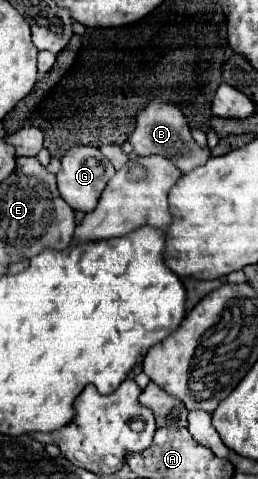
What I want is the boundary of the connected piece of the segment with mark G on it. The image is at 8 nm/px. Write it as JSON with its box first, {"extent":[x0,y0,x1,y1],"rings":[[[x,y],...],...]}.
{"extent":[57,145,115,213],"rings":[[[79,145],[79,147],[71,147],[63,159],[61,159],[61,171],[57,173],[57,187],[61,197],[73,207],[79,209],[83,213],[89,213],[95,209],[101,191],[105,189],[107,181],[113,177],[115,169],[111,165],[111,161],[97,149],[91,145]]]}

